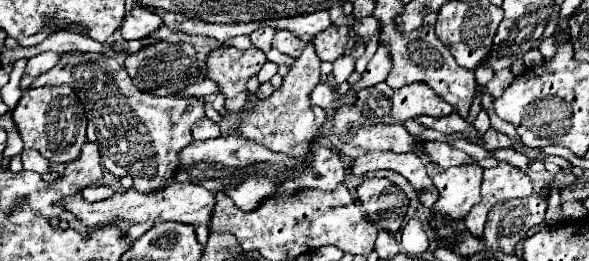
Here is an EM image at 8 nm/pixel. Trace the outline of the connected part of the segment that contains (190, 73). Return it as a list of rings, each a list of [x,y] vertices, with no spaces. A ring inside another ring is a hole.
[[[156,41],[154,45],[148,45],[140,49],[138,53],[132,53],[126,57],[128,75],[132,77],[132,83],[150,95],[176,95],[184,87],[188,87],[194,81],[200,81],[200,67],[196,51],[190,43],[170,43],[170,41]]]

